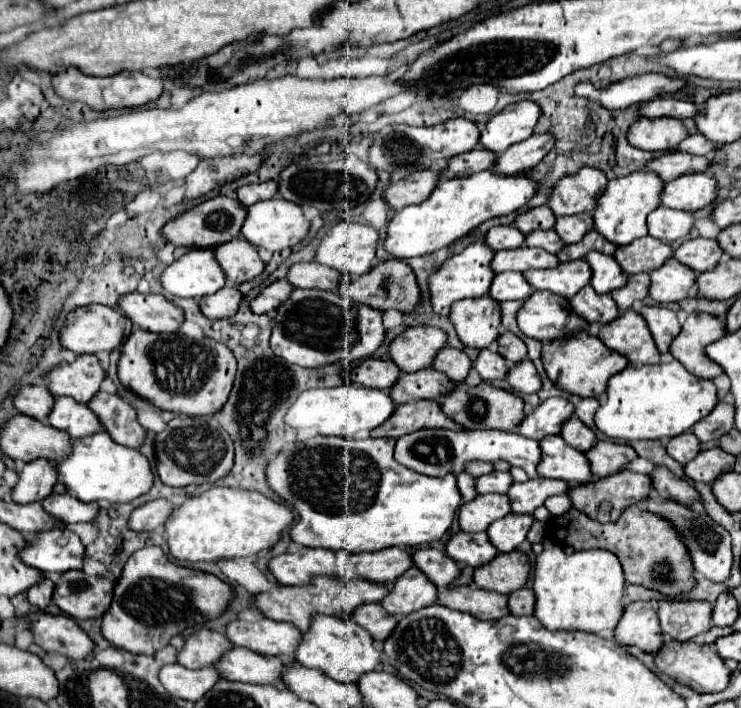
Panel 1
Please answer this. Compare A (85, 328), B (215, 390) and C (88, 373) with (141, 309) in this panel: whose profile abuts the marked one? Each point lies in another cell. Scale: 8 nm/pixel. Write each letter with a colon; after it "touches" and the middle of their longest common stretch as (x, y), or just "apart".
A: touches (124, 316)
B: touches (157, 332)
C: apart

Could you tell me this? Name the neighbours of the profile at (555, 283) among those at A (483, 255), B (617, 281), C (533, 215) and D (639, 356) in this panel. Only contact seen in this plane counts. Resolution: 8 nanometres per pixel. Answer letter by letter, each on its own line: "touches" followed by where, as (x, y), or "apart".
A: apart
B: touches (589, 270)
C: apart
D: apart

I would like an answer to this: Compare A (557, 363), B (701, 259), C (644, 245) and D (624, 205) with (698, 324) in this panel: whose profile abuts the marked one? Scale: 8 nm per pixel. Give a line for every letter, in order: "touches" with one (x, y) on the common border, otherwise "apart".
A: apart
B: apart
C: apart
D: apart

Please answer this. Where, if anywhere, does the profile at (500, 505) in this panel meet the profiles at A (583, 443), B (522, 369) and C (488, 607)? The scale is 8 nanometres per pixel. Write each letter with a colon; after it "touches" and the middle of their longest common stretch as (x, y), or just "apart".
A: apart
B: apart
C: apart

